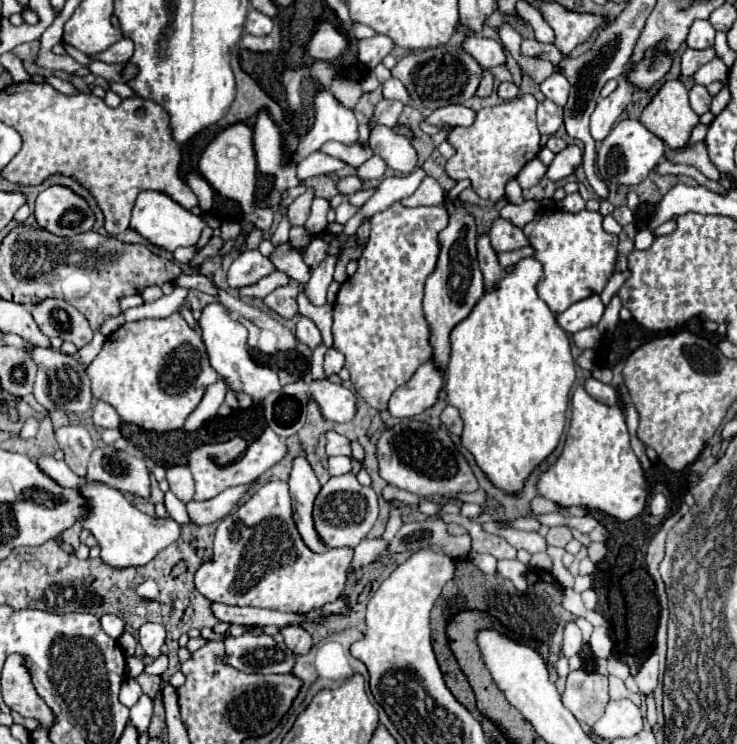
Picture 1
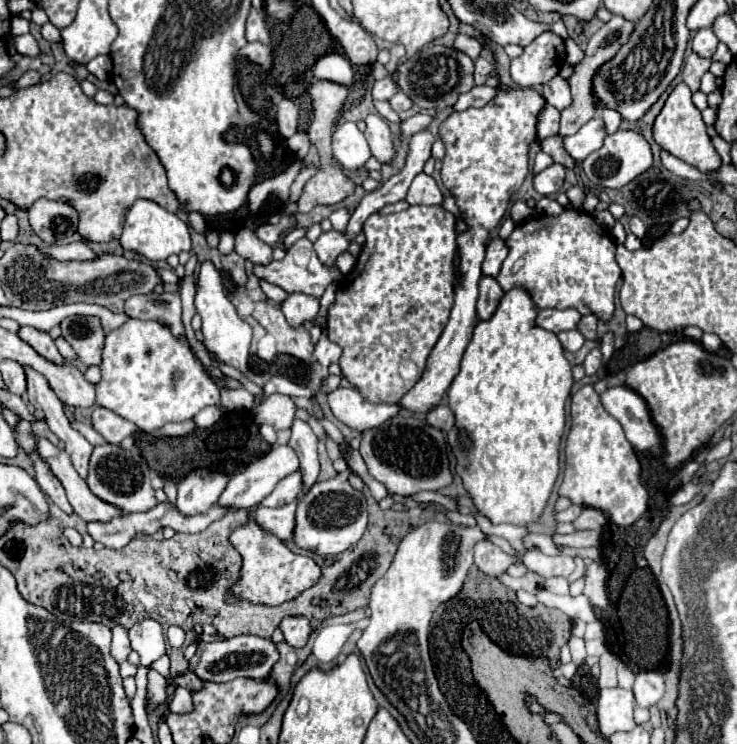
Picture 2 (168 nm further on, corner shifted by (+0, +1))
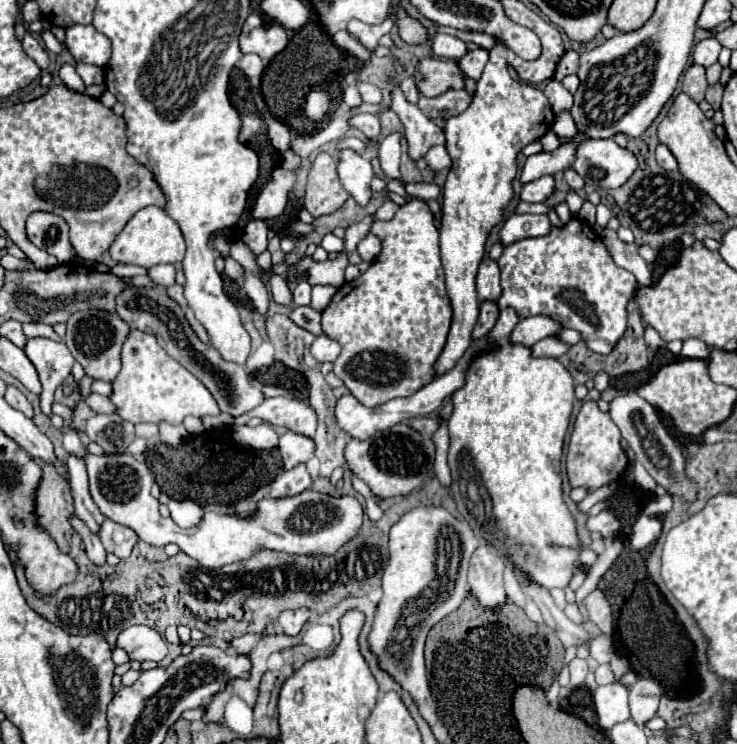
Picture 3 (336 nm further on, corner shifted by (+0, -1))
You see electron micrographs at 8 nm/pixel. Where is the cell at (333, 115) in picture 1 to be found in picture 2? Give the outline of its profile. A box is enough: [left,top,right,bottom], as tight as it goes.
[333,121,371,169]

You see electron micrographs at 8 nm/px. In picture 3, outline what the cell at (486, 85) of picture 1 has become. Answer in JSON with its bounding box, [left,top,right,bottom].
[457,47,489,81]

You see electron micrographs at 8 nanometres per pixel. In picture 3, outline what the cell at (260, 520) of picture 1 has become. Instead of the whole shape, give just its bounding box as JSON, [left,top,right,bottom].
[271,465,311,497]

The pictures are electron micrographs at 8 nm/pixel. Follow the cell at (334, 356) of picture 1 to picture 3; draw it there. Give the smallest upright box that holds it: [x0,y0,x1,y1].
[311,335,341,363]

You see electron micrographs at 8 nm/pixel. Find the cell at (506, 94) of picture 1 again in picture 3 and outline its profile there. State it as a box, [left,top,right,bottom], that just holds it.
[417,89,471,119]

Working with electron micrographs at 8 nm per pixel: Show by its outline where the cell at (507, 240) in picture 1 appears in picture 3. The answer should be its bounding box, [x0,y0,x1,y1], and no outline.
[477,257,501,301]

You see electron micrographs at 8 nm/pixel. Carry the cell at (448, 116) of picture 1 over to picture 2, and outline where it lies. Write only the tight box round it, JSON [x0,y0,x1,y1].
[401,113,433,139]

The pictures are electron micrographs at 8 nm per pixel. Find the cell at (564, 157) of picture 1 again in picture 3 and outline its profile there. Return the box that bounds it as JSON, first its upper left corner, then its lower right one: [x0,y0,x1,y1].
[521,175,553,203]

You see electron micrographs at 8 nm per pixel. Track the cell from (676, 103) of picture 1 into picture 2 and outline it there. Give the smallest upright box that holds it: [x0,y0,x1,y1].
[653,83,721,171]

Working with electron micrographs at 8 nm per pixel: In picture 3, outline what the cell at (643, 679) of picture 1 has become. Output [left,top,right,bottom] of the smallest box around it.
[629,679,661,725]

